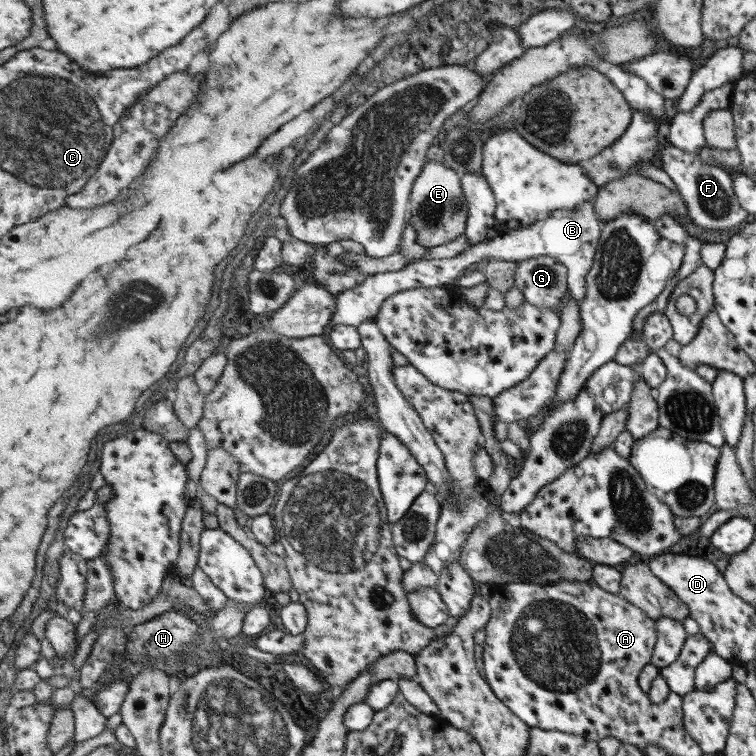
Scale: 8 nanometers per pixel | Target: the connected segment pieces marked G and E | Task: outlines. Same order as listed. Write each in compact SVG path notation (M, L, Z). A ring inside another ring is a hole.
M549 255L518 261L515 271L516 286L522 291L524 300L543 310L555 310L567 296L568 268L558 258Z
M429 159L423 165L412 190L409 212L409 224L415 226L419 244L429 248L438 247L466 234L470 208L461 181L461 174L444 162Z

